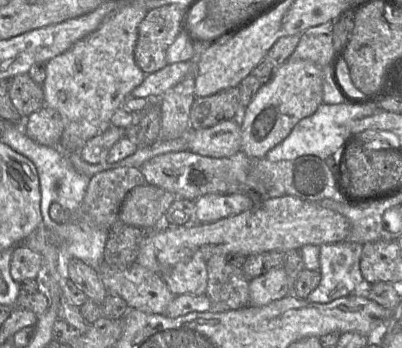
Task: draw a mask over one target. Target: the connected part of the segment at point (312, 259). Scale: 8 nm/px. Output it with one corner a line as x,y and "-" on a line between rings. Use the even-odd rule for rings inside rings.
344,240
321,246
312,244
303,246
301,254
304,261
304,268
320,271
322,275
319,285
309,294
307,300
316,303
329,303
340,297
364,292
367,284
360,270
363,245

